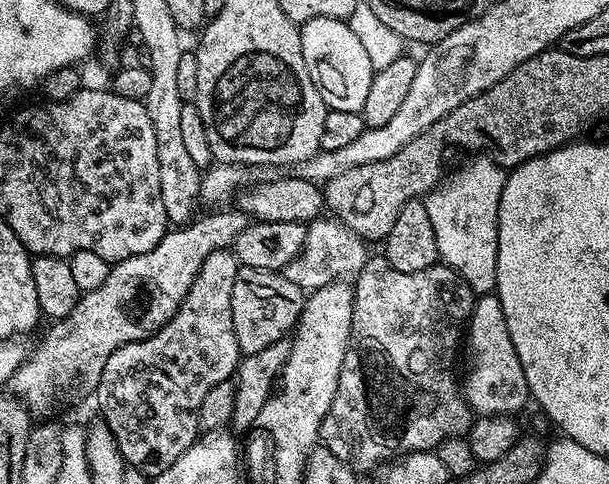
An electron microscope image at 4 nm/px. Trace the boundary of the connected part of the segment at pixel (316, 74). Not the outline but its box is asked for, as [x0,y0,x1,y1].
[300,17,375,113]

